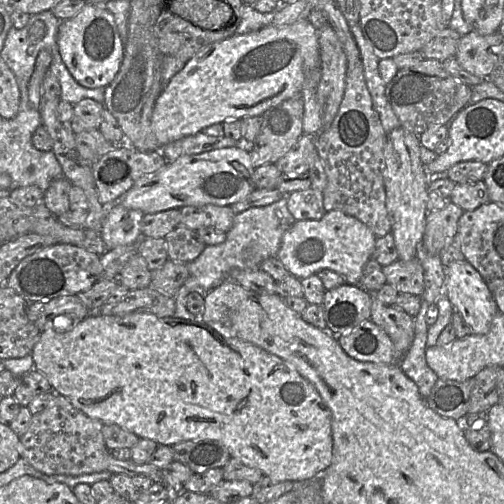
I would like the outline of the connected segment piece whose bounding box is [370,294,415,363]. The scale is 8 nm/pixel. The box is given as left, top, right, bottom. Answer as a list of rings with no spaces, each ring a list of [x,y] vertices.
[[[371,294],[370,319],[390,337],[396,363],[406,355],[414,340],[414,318],[394,305],[385,305]]]

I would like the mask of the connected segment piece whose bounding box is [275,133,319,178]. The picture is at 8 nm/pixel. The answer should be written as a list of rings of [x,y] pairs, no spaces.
[[[303,133],[295,145],[275,164],[283,176],[299,178],[308,174],[309,167],[318,156],[315,135]]]

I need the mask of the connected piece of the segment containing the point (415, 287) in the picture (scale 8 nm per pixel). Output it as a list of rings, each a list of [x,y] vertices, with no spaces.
[[[418,257],[411,260],[397,259],[384,266],[382,271],[386,283],[396,289],[398,293],[409,293],[421,296],[424,291],[424,271]]]

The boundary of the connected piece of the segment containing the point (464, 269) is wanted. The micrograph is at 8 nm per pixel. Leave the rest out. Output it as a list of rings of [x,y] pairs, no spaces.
[[[466,260],[454,261],[445,267],[445,291],[454,311],[458,312],[475,335],[487,334],[493,318],[499,312],[485,281],[479,272]]]

